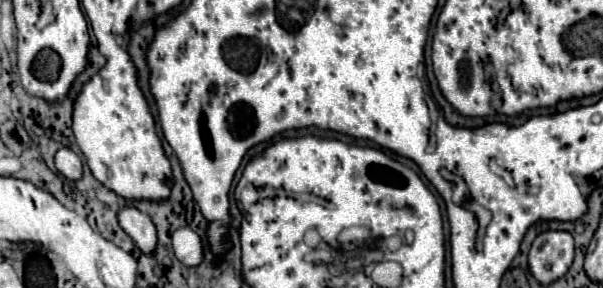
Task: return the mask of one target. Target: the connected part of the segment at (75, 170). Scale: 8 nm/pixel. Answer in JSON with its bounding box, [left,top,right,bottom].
[55,148,83,180]

